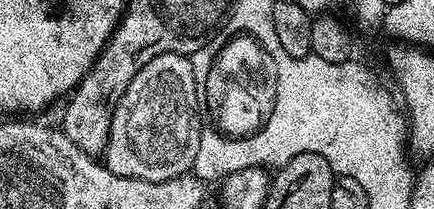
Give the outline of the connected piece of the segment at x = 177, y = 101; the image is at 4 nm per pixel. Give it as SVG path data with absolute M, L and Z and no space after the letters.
M176 52L155 56L155 60L143 64L135 80L127 84L127 92L123 92L115 108L115 116L111 116L111 130L103 155L103 164L112 174L162 182L192 171L195 152L199 152L203 118L199 113L199 75L189 62L192 61L186 55Z

